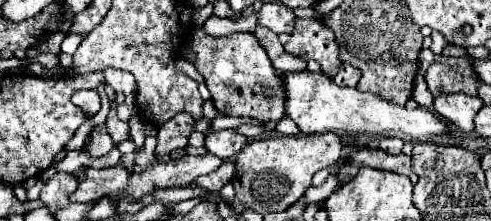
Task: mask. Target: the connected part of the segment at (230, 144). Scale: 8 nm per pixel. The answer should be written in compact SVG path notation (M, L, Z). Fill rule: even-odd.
M223 129L223 131L213 131L211 135L207 135L205 139L205 147L211 155L227 161L233 155L237 155L243 145L247 143L247 137L237 133L235 129Z

